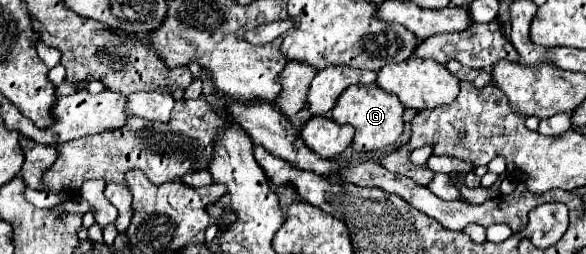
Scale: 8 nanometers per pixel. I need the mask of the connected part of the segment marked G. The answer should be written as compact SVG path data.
M377 83L349 85L339 95L335 107L331 109L333 119L337 123L349 123L355 127L355 139L353 139L355 151L375 151L393 145L403 133L403 111L405 111L403 103L395 95L383 91Z

